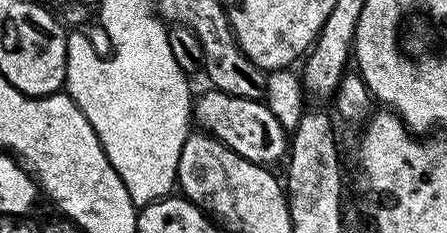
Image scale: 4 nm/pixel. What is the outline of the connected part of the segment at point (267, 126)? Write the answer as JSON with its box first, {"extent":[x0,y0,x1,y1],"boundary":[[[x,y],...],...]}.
{"extent":[193,88,290,166],"boundary":[[[208,88],[193,103],[193,121],[201,131],[225,143],[231,151],[252,163],[270,166],[272,162],[281,161],[287,155],[290,144],[288,131],[282,128],[282,124],[262,100],[230,96],[221,90]]]}

